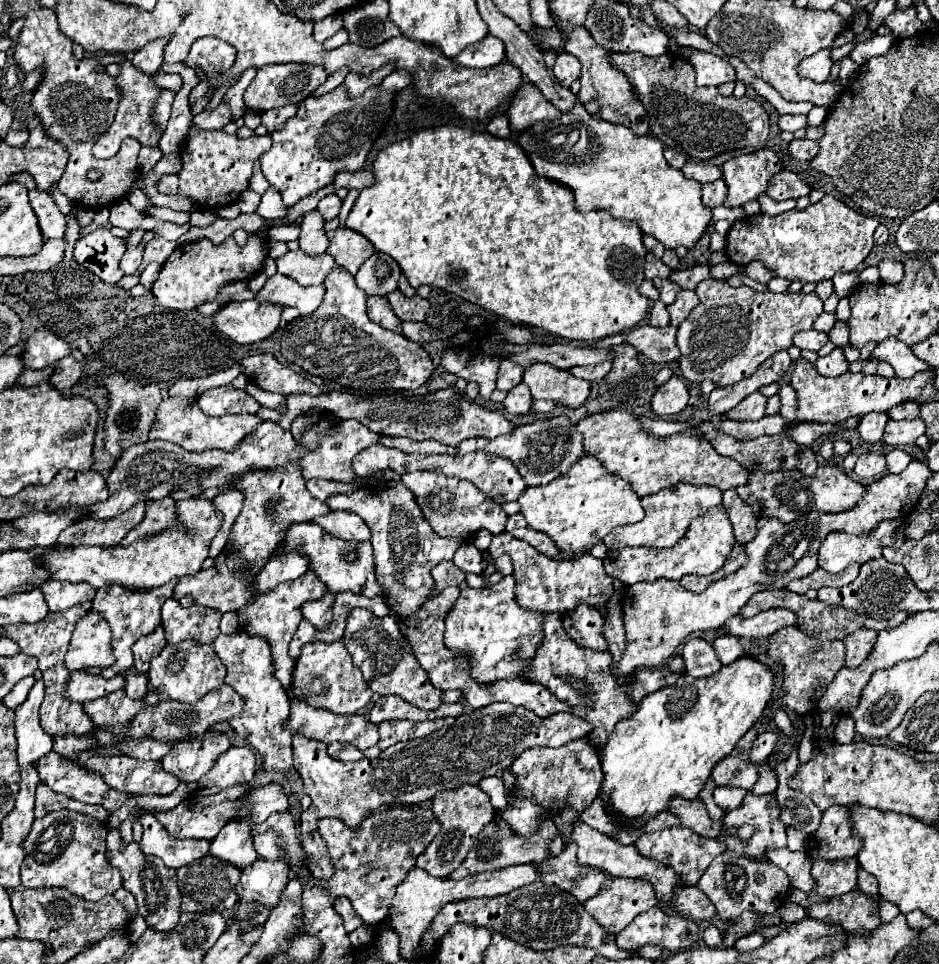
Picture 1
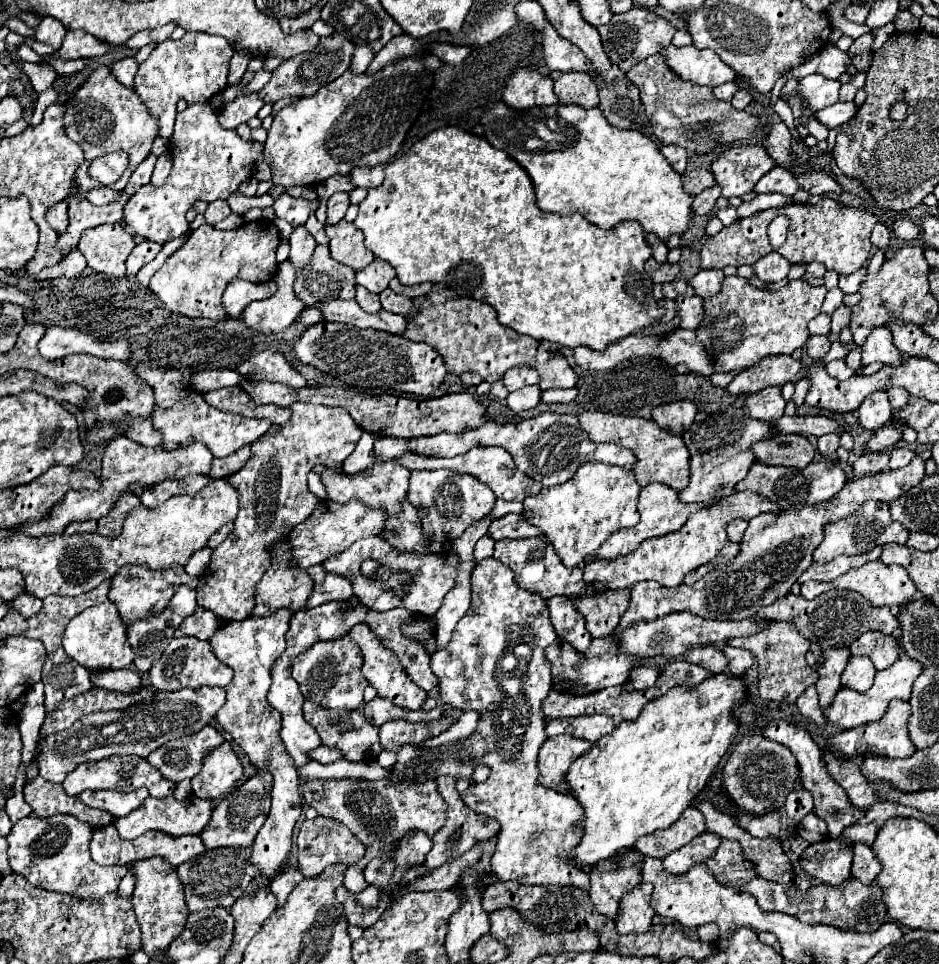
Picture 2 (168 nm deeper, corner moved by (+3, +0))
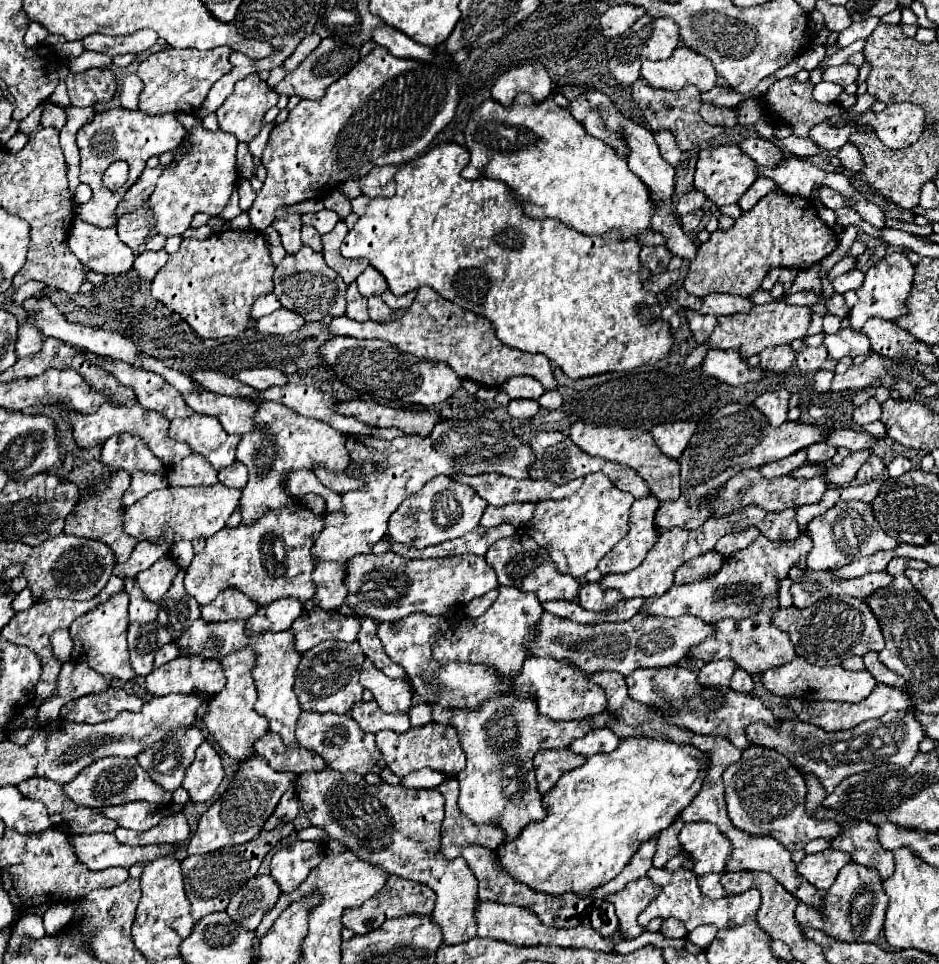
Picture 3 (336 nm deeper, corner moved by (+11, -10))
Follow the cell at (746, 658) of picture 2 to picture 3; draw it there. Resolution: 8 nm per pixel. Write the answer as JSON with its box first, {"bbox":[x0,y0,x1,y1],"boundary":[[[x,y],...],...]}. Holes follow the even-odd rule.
{"bbox":[730,668,754,694],"boundary":[[[738,668],[738,670],[736,670],[736,674],[732,676],[730,688],[732,688],[732,690],[736,690],[736,692],[742,692],[742,694],[750,694],[750,692],[754,690],[754,682],[752,682],[752,676],[750,676],[746,670]]]}

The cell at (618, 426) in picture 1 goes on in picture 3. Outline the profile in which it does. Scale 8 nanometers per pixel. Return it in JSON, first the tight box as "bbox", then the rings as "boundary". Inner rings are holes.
{"bbox":[570,422,680,500],"boundary":[[[576,422],[570,428],[570,440],[584,450],[590,456],[604,458],[608,462],[624,464],[636,470],[650,486],[652,494],[658,500],[676,500],[680,496],[680,464],[674,458],[664,456],[656,444],[650,432],[646,430],[636,430],[636,428],[622,428],[621,426],[590,426],[584,422]]]}

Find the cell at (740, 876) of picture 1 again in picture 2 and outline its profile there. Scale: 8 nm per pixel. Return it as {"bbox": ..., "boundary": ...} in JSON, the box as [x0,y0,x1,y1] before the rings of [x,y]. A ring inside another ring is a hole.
{"bbox":[706,840,756,888],"boundary":[[[722,840],[716,854],[706,862],[712,876],[716,876],[718,884],[726,884],[728,888],[740,888],[748,880],[754,880],[756,864],[744,858],[742,848],[736,840]]]}

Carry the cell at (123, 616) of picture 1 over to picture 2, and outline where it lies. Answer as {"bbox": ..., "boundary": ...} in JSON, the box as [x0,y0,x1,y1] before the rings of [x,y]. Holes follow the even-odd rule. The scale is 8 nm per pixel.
{"bbox":[108,568,198,626],"boundary":[[[122,568],[112,578],[108,600],[118,608],[122,622],[126,626],[132,626],[136,620],[142,620],[142,618],[162,612],[170,604],[172,594],[184,584],[190,588],[198,586],[198,578],[188,576],[184,568],[168,568],[164,572],[152,572],[150,568]]]}

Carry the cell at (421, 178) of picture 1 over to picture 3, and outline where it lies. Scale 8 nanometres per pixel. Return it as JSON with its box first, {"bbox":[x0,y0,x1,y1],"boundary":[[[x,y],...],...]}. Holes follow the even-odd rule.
{"bbox":[340,142,674,380],"boundary":[[[450,142],[448,144],[438,144],[432,150],[428,150],[426,154],[422,154],[420,158],[416,158],[412,162],[406,162],[396,172],[396,196],[392,196],[392,198],[374,198],[368,204],[366,214],[360,216],[354,230],[350,230],[348,236],[344,238],[342,248],[340,248],[342,256],[344,258],[366,256],[370,260],[370,264],[386,278],[392,294],[396,294],[396,296],[406,294],[410,290],[418,290],[420,286],[430,286],[442,298],[446,298],[450,302],[456,302],[464,310],[486,316],[494,324],[498,338],[506,346],[522,350],[522,352],[530,352],[530,354],[544,354],[550,362],[554,362],[572,380],[596,376],[596,374],[604,374],[604,372],[630,372],[630,370],[640,368],[644,364],[656,364],[658,360],[662,360],[662,358],[666,358],[670,354],[670,350],[674,346],[670,324],[664,322],[662,316],[660,316],[662,308],[658,304],[656,294],[644,290],[644,266],[640,264],[642,246],[636,242],[636,238],[624,240],[618,230],[606,232],[602,236],[586,236],[586,234],[580,234],[580,232],[568,228],[566,224],[562,224],[560,220],[554,220],[554,218],[536,218],[536,220],[528,218],[522,212],[522,208],[516,206],[516,202],[512,202],[512,194],[508,194],[508,188],[504,186],[504,182],[496,182],[496,180],[490,180],[490,178],[478,178],[476,182],[464,180],[460,176],[460,172],[464,170],[464,166],[468,166],[468,162],[470,162],[468,150],[464,146],[450,144]]]}

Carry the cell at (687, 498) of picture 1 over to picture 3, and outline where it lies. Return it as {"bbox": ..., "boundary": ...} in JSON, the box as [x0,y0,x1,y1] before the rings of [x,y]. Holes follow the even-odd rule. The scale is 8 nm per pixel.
{"bbox":[598,496,660,574],"boundary":[[[654,496],[640,498],[630,508],[630,530],[626,538],[622,538],[598,564],[598,570],[602,574],[614,574],[614,572],[628,572],[646,558],[652,544],[658,540],[660,534],[656,534],[654,528],[654,514],[658,510],[660,502]]]}

